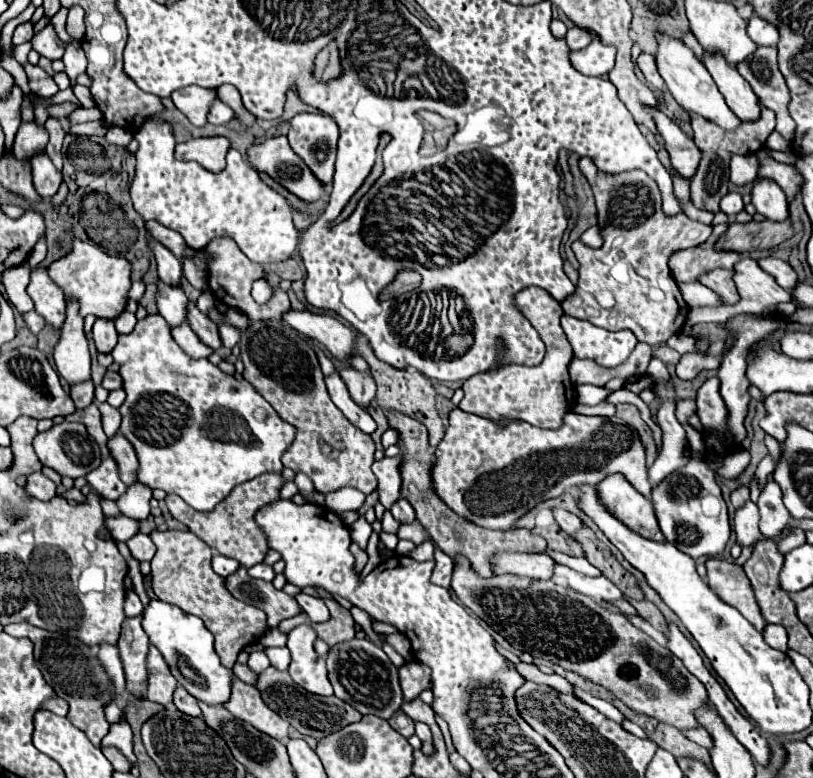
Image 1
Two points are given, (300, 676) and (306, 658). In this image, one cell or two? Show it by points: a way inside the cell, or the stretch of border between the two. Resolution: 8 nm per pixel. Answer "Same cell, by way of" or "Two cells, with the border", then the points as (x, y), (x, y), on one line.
Same cell, by way of (306, 668)

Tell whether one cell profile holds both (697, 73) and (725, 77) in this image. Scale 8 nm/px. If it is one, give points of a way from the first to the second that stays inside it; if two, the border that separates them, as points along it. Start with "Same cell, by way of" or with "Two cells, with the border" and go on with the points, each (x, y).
Two cells, with the border (703, 63), (718, 86), (720, 93), (724, 96), (728, 107), (730, 107), (734, 115), (741, 122)

